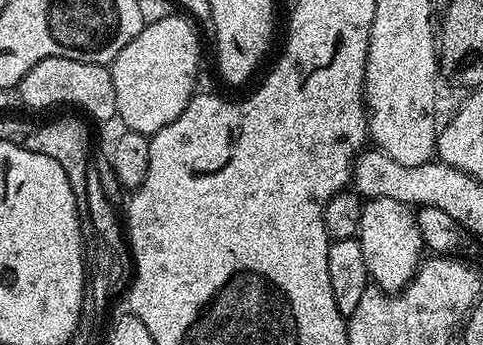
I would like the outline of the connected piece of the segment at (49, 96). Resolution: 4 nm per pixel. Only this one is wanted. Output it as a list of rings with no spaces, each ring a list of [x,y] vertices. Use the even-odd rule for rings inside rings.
[[[50,56],[37,62],[37,66],[33,66],[33,70],[25,74],[25,78],[21,78],[17,87],[28,109],[51,108],[54,104],[76,104],[95,120],[107,120],[116,115],[117,94],[113,90],[111,69],[106,64],[77,62],[73,58]]]

